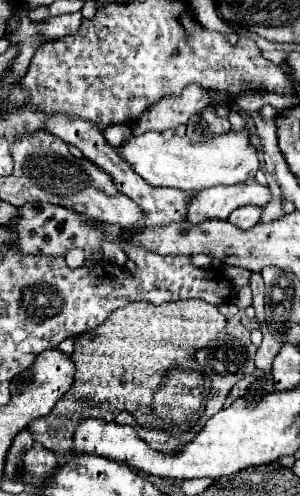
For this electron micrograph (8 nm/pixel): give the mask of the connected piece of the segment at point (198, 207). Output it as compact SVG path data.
M249 178L231 186L215 186L195 194L187 204L187 218L191 222L201 222L205 218L227 220L229 214L239 206L265 206L271 200L269 188L257 184L255 178Z

